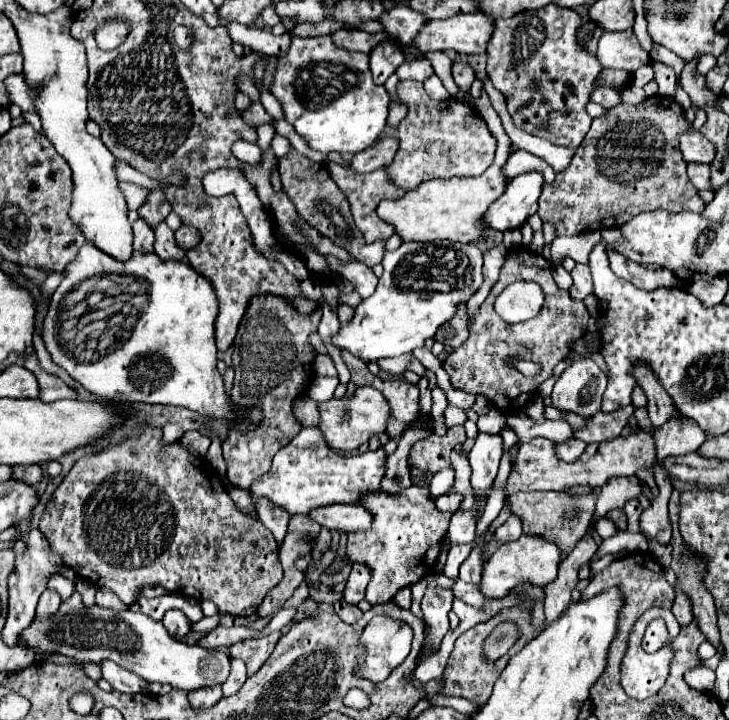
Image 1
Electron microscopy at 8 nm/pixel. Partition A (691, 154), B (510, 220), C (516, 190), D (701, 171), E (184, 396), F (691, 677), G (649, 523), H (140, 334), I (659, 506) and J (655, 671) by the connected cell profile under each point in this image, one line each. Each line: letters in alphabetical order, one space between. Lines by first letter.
A
B C
D
E H
F
G I
J

